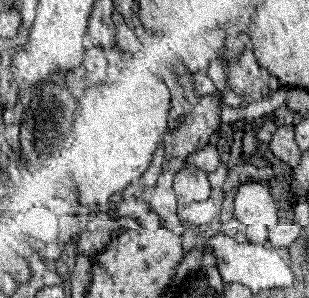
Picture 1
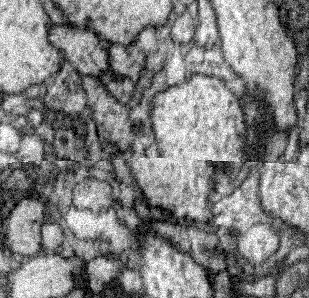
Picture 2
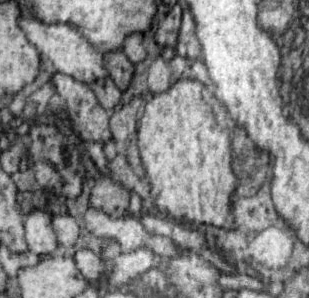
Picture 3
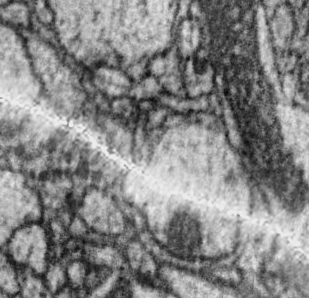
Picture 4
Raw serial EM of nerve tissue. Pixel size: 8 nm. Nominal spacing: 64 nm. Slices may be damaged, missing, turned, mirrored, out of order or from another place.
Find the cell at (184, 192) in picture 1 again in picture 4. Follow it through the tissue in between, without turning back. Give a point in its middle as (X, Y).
(98, 213)

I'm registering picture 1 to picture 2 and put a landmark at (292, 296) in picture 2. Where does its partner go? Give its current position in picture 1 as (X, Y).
(16, 287)

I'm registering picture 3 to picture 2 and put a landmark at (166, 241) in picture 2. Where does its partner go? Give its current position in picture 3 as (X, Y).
(183, 239)

